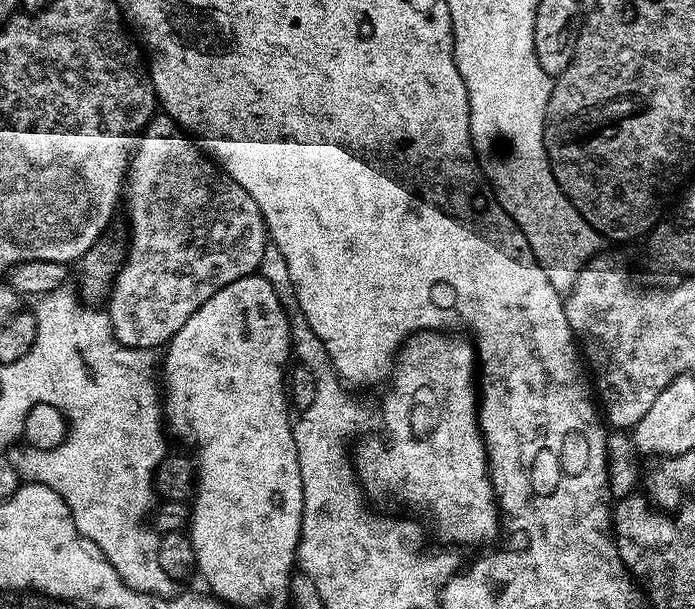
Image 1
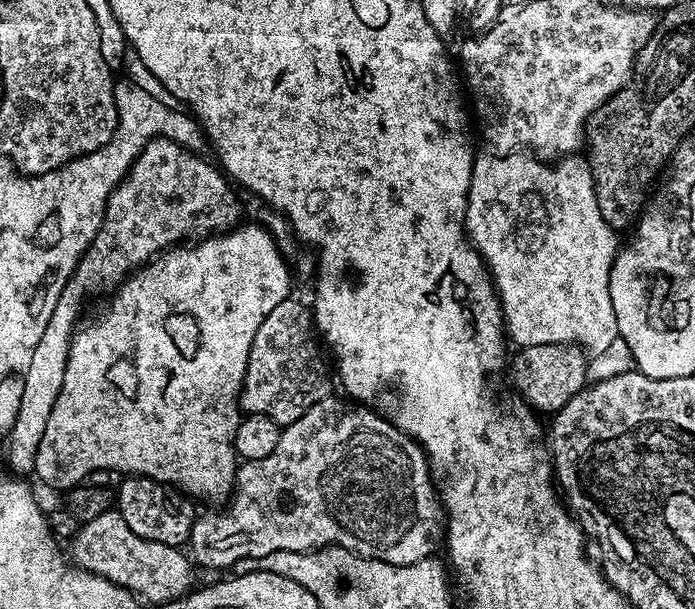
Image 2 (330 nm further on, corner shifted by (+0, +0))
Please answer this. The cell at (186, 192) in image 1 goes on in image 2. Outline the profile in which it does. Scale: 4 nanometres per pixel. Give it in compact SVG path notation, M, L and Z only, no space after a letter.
M157 136L156 139L148 141L148 145L133 162L132 168L124 175L124 180L110 194L102 226L85 250L84 257L76 263L76 269L72 271L71 278L66 282L58 298L58 306L54 306L54 314L50 314L50 322L46 322L46 331L42 333L38 346L34 346L30 366L22 373L24 377L22 403L18 406L18 418L14 418L14 426L6 433L8 464L13 468L9 468L13 473L28 474L35 469L38 442L42 442L42 433L45 432L46 422L50 419L50 410L54 410L54 402L58 402L58 390L62 390L62 377L66 374L68 351L78 328L76 319L79 318L84 303L91 296L100 296L103 292L105 294L115 292L136 269L144 267L149 260L156 259L170 248L183 245L185 242L207 240L211 235L224 235L225 232L231 232L240 226L244 218L242 204L223 171L214 165L211 159L209 160L203 160L200 154L174 143L173 140Z

